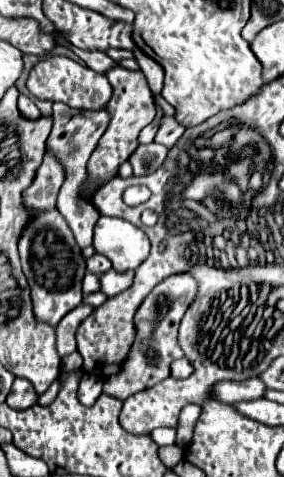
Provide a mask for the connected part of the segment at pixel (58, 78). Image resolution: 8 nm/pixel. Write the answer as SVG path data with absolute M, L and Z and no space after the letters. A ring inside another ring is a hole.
M50 56L48 60L34 64L34 68L30 70L26 86L28 86L30 94L36 96L38 100L64 102L64 104L78 108L78 110L102 110L112 94L112 86L104 78L104 74L96 74L88 66L82 66L66 56Z

